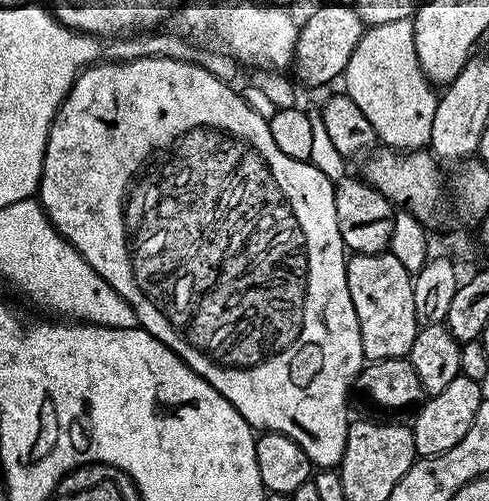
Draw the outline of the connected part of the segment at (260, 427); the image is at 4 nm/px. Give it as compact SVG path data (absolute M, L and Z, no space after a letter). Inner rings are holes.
M140 57L134 61L101 61L90 65L77 76L53 117L41 168L39 202L48 213L50 223L132 307L140 328L171 347L171 351L175 351L191 371L211 383L254 430L287 435L303 447L314 466L332 469L340 466L347 443L351 386L367 364L355 303L351 303L351 291L347 291L347 250L343 235L339 235L339 219L335 219L335 181L313 165L312 160L300 161L283 155L283 151L275 147L269 122L253 111L233 87L193 61Z

